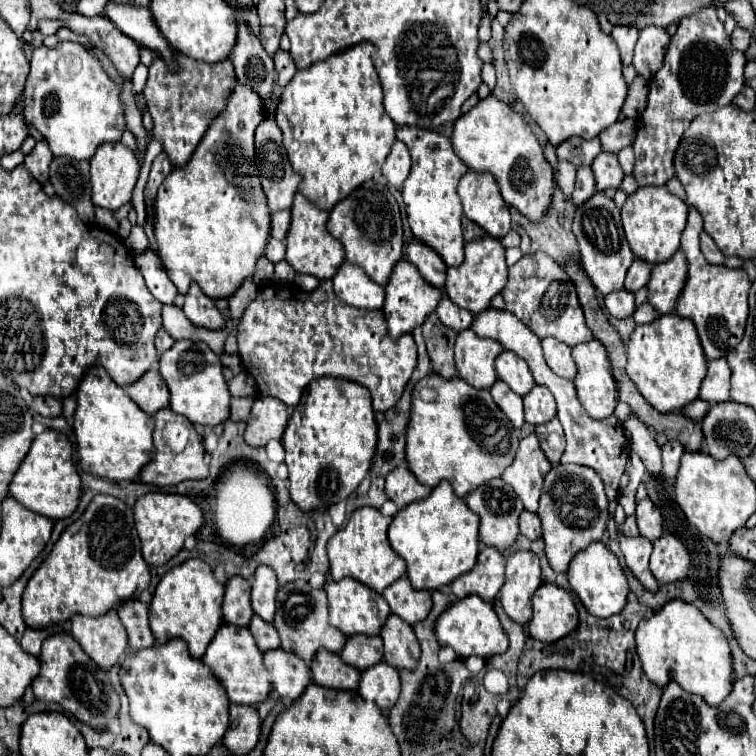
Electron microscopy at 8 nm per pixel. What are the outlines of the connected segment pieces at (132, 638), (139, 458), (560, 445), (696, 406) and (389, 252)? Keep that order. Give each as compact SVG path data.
M128 599L116 607L116 613L128 631L130 649L144 649L156 643L148 627L148 605L144 601Z
M92 365L84 373L76 389L76 403L72 429L76 435L78 467L84 473L114 481L134 479L138 471L154 457L154 419L138 409L126 391L118 387L100 365Z
M554 417L552 421L548 423L542 423L536 427L536 435L538 435L538 441L540 441L540 447L542 451L546 453L548 461L554 465L554 463L560 463L560 457L564 453L564 431L562 431L562 425L558 423L558 419Z
M694 399L692 403L688 403L688 405L682 409L682 415L686 415L688 419L700 423L700 421L704 419L704 415L706 415L708 409L710 409L710 403L708 403L708 401L704 401L704 399Z
M374 181L362 183L330 211L328 231L344 245L348 263L362 267L374 283L386 285L386 279L390 277L394 263L402 259L404 247L400 209L388 187L380 187Z

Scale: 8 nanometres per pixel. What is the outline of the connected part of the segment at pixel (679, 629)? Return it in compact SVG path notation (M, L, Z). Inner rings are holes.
M672 599L658 613L642 619L636 629L636 653L646 677L660 687L676 681L682 689L702 695L714 707L730 693L734 679L730 677L732 661L728 639L690 603Z

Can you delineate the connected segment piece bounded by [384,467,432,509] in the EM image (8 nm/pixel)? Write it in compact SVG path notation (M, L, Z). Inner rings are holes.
M396 467L386 477L384 491L386 491L388 499L392 499L396 503L396 507L402 509L402 507L406 507L412 501L428 497L432 489L422 485L422 483L418 483L416 477L408 471L408 467Z

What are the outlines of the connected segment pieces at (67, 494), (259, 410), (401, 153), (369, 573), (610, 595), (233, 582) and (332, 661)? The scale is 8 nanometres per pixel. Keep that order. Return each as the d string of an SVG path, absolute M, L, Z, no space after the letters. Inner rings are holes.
M46 429L34 437L28 455L10 481L10 497L14 497L26 509L50 519L70 517L78 505L80 489L82 483L72 461L72 445L64 433L54 429Z
M258 397L252 405L244 439L250 447L262 447L270 439L280 439L288 425L288 409L276 397Z
M394 141L392 151L386 157L384 167L382 167L384 177L388 179L390 185L400 189L404 185L408 173L410 173L410 167L412 167L412 159L410 159L410 153L408 153L408 147L402 141Z
M360 507L352 513L350 521L344 529L338 529L336 535L328 541L328 559L330 559L330 575L332 579L342 577L354 577L356 581L364 583L366 587L382 593L390 583L400 579L406 573L406 563L402 557L398 557L386 537L388 525L392 523L392 517L384 517L374 507Z
M600 541L586 547L586 551L580 551L578 555L574 555L574 559L570 561L570 567L566 571L566 577L568 577L570 589L580 597L582 605L588 609L588 613L592 613L596 617L616 615L626 605L628 581L624 577L622 565L620 565L618 557Z
M234 575L226 581L222 613L226 623L238 625L238 627L246 627L250 623L250 617L254 615L254 611L250 607L250 583L244 577Z
M320 649L310 661L312 681L330 689L356 689L360 669L344 663L338 653Z

